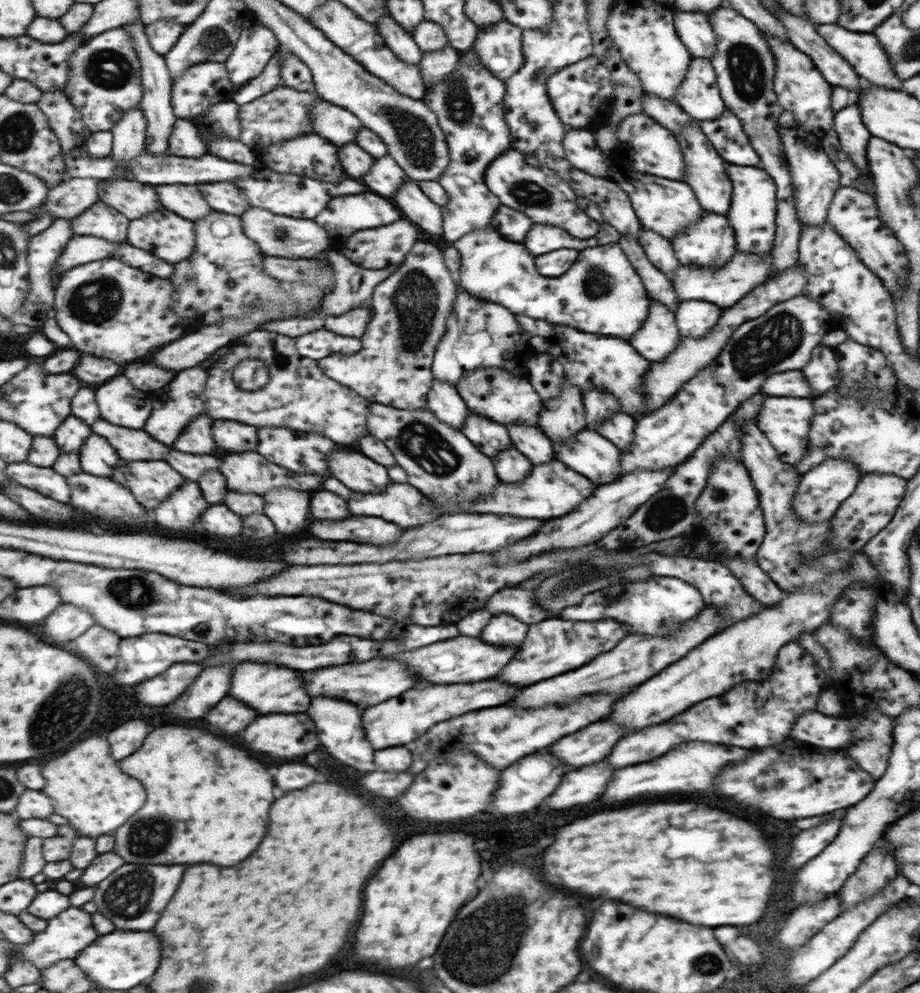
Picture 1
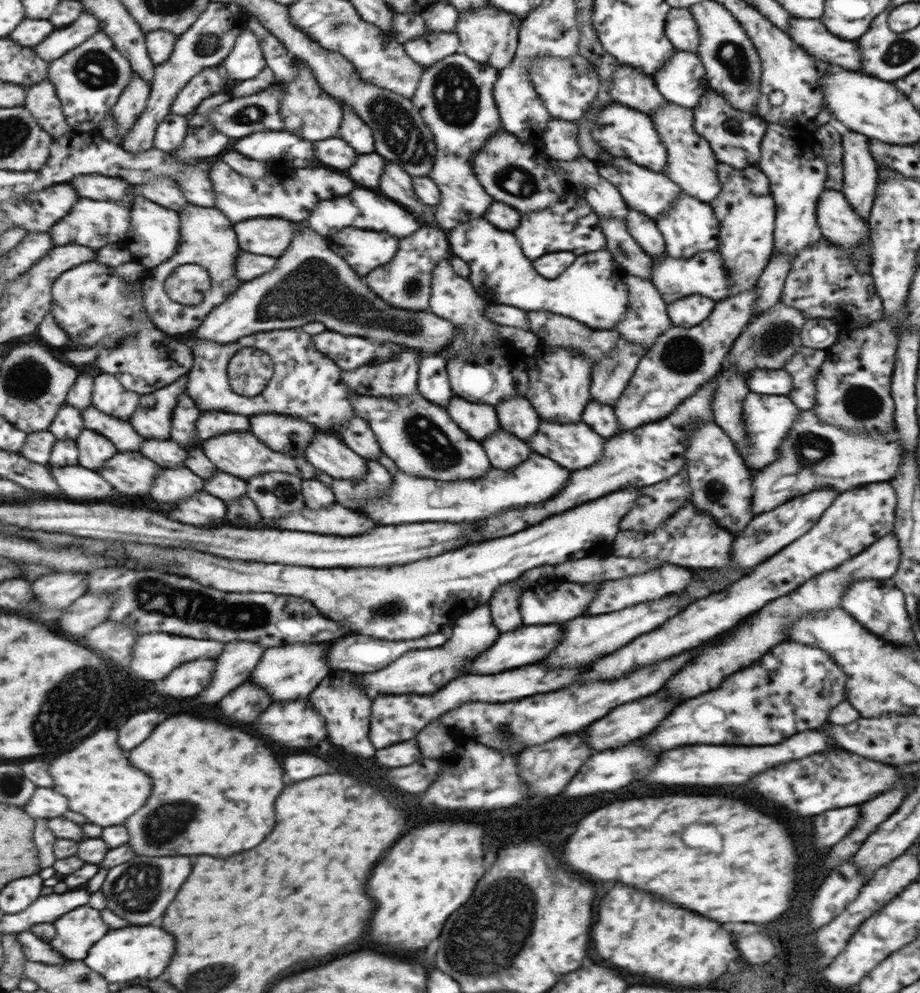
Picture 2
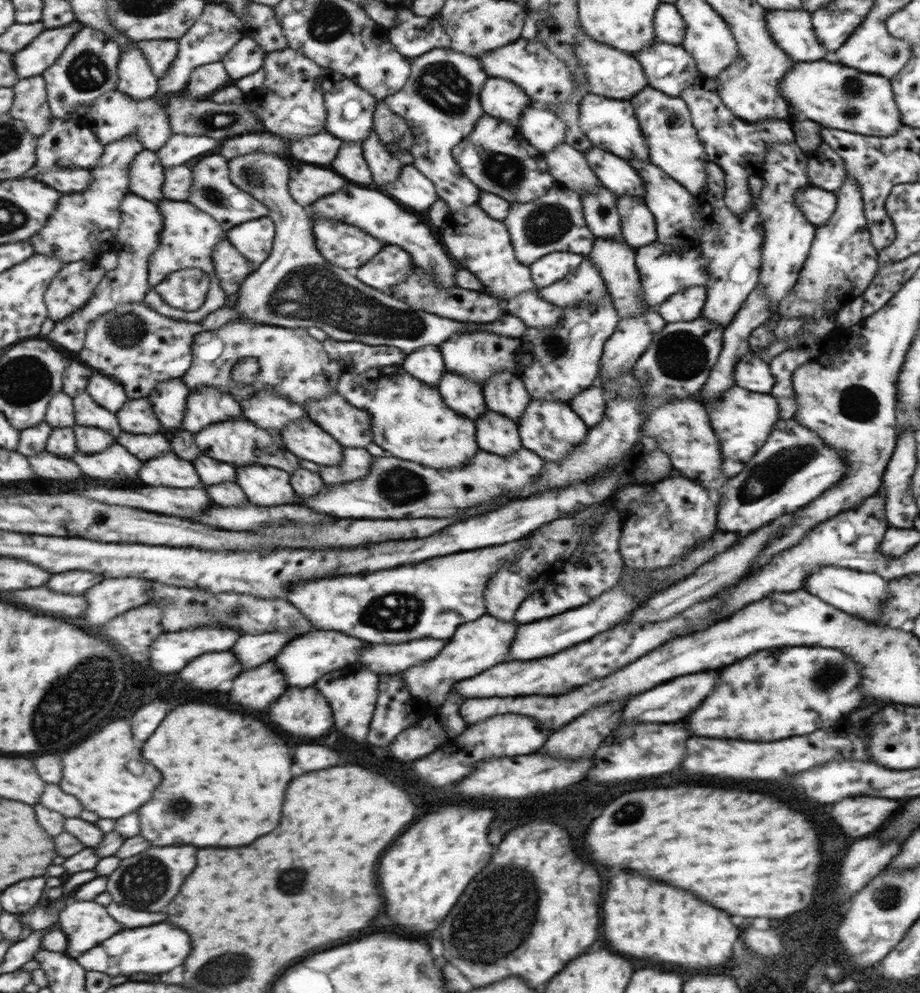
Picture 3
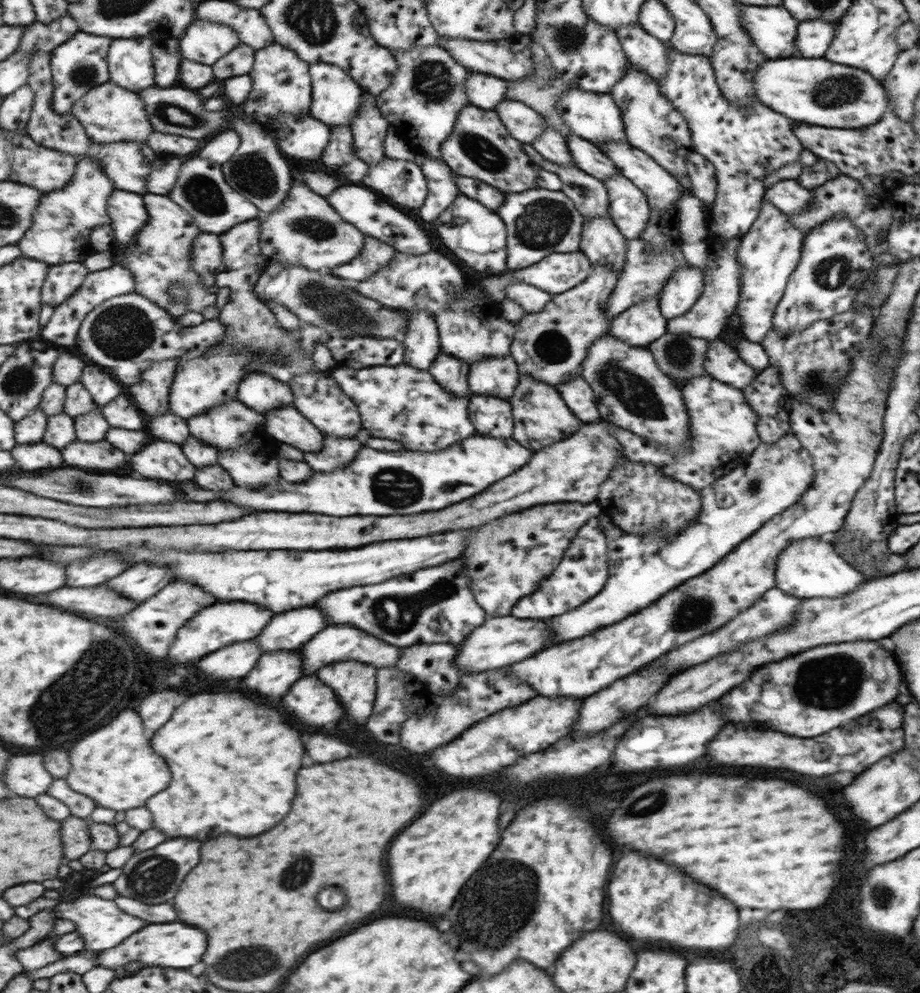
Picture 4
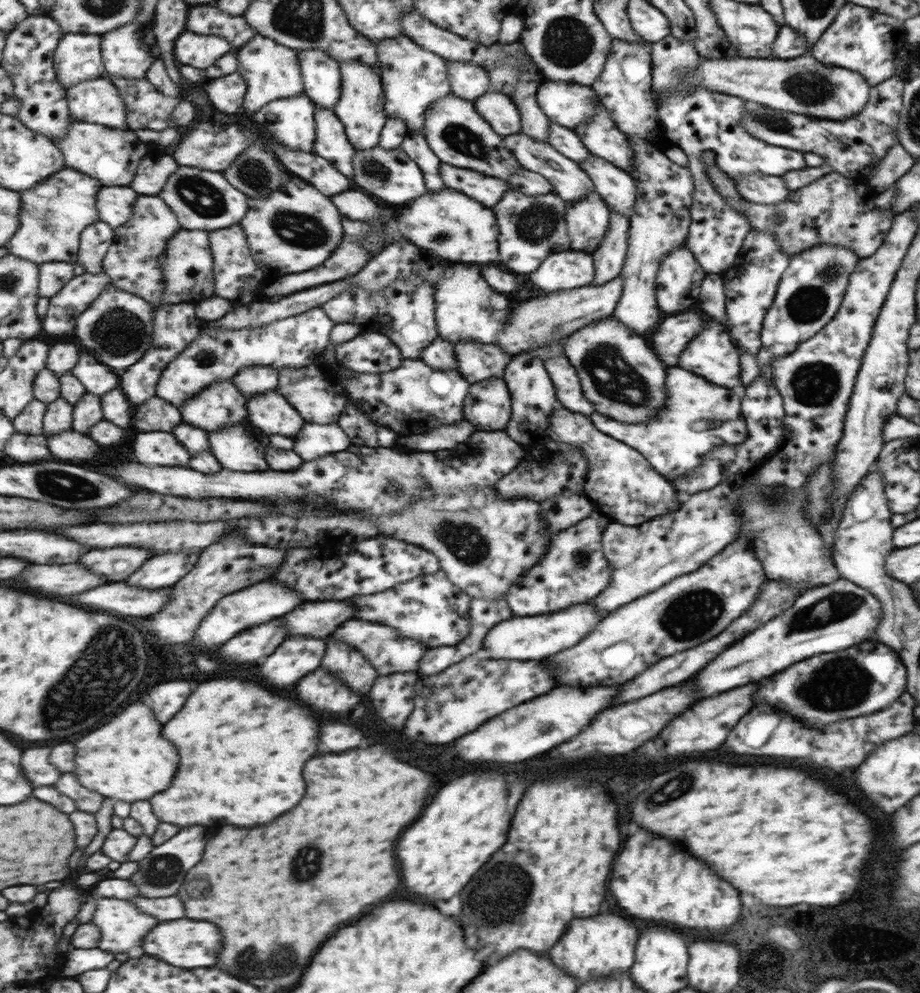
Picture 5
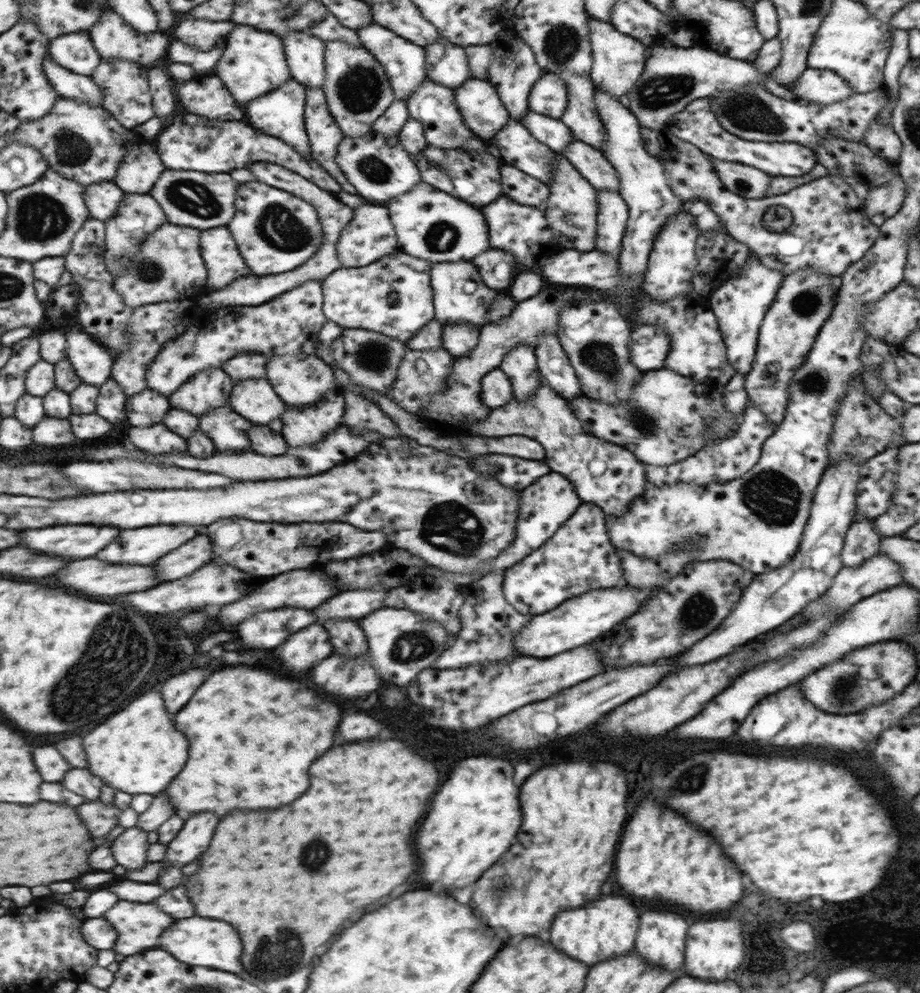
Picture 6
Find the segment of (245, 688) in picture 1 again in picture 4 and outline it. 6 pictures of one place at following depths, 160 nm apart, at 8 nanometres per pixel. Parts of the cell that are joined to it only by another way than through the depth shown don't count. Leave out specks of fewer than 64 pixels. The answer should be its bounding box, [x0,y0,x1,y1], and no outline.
[301,624,401,676]

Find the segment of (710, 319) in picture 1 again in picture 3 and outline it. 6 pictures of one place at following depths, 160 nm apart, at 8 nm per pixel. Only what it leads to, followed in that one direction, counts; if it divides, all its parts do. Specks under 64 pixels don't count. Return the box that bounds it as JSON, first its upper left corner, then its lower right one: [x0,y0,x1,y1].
[654,286,705,323]

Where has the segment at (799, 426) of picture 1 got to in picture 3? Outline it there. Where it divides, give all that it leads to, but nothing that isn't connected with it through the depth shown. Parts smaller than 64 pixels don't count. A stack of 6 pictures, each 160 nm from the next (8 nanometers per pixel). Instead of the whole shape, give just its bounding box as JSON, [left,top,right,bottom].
[701,385,779,478]

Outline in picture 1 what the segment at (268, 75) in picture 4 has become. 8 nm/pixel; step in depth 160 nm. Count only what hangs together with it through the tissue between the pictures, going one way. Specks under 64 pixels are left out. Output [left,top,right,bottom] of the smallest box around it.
[312,99,364,147]

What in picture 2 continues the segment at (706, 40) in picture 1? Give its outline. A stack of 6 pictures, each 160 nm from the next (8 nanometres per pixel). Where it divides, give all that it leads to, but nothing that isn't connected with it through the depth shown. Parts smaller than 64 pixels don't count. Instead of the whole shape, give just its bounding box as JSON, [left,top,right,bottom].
[665,8,699,52]

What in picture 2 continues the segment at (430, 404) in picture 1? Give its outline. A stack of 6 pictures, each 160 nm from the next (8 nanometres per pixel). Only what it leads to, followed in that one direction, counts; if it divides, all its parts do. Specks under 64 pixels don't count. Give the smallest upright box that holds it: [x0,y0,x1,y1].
[417,354,454,408]

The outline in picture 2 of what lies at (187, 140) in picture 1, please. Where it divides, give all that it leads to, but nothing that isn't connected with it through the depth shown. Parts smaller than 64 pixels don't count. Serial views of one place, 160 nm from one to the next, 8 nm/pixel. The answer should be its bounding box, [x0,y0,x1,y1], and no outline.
[155,113,191,153]

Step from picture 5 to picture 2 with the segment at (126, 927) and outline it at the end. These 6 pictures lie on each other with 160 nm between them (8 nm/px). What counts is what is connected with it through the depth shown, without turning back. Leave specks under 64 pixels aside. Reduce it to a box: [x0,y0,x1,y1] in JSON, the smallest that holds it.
[50,906,111,961]

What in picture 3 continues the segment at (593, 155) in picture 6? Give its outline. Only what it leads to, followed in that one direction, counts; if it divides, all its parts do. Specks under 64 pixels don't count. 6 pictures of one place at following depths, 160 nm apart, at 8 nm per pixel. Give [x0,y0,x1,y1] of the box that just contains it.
[616,195,655,248]

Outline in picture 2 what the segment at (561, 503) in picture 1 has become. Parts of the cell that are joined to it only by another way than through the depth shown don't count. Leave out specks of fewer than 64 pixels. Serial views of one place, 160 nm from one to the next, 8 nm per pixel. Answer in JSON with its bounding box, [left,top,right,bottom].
[359,451,569,524]

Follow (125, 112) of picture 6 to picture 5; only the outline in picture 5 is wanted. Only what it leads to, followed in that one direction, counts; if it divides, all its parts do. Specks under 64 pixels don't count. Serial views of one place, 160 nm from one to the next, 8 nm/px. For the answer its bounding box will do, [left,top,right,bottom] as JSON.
[103,73,185,131]

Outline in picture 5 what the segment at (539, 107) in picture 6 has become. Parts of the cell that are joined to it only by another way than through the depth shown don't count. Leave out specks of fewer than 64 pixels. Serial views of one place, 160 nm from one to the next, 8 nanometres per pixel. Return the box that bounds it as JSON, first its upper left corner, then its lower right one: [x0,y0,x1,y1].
[536,78,603,131]

